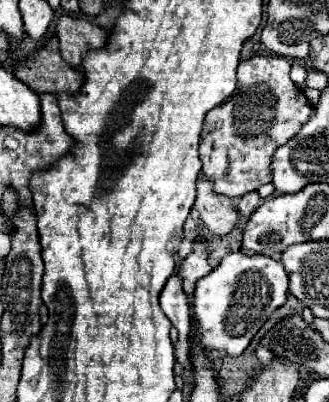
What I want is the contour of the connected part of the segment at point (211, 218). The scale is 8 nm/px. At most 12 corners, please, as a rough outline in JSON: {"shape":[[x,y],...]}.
{"shape":[[197,178],[195,208],[213,234],[229,234],[237,216],[235,200]]}

